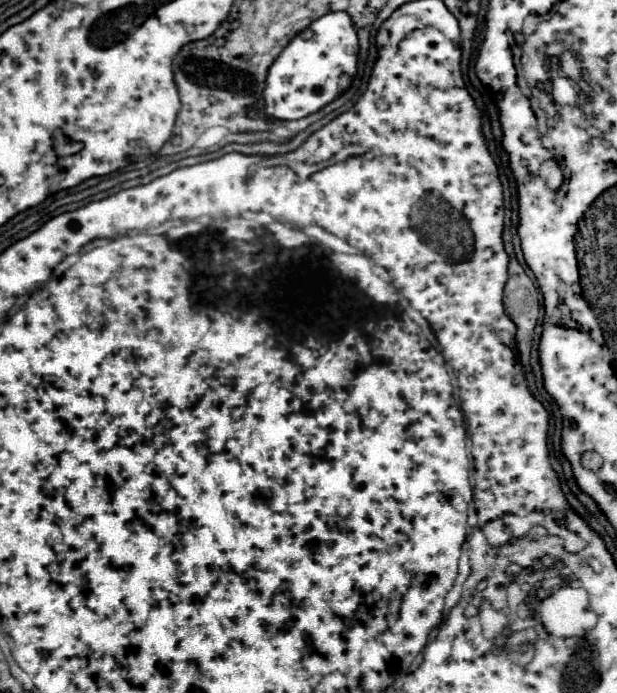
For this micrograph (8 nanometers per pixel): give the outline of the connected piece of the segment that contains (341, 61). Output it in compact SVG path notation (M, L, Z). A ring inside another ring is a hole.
M343 11L339 13L327 13L321 19L313 21L307 29L303 29L277 57L277 61L271 65L271 71L267 75L267 87L263 91L263 109L253 111L251 115L267 115L277 119L301 119L305 115L311 115L331 103L339 95L339 75L349 73L355 75L357 71L357 53L359 53L359 41L355 27L351 23L351 17Z

